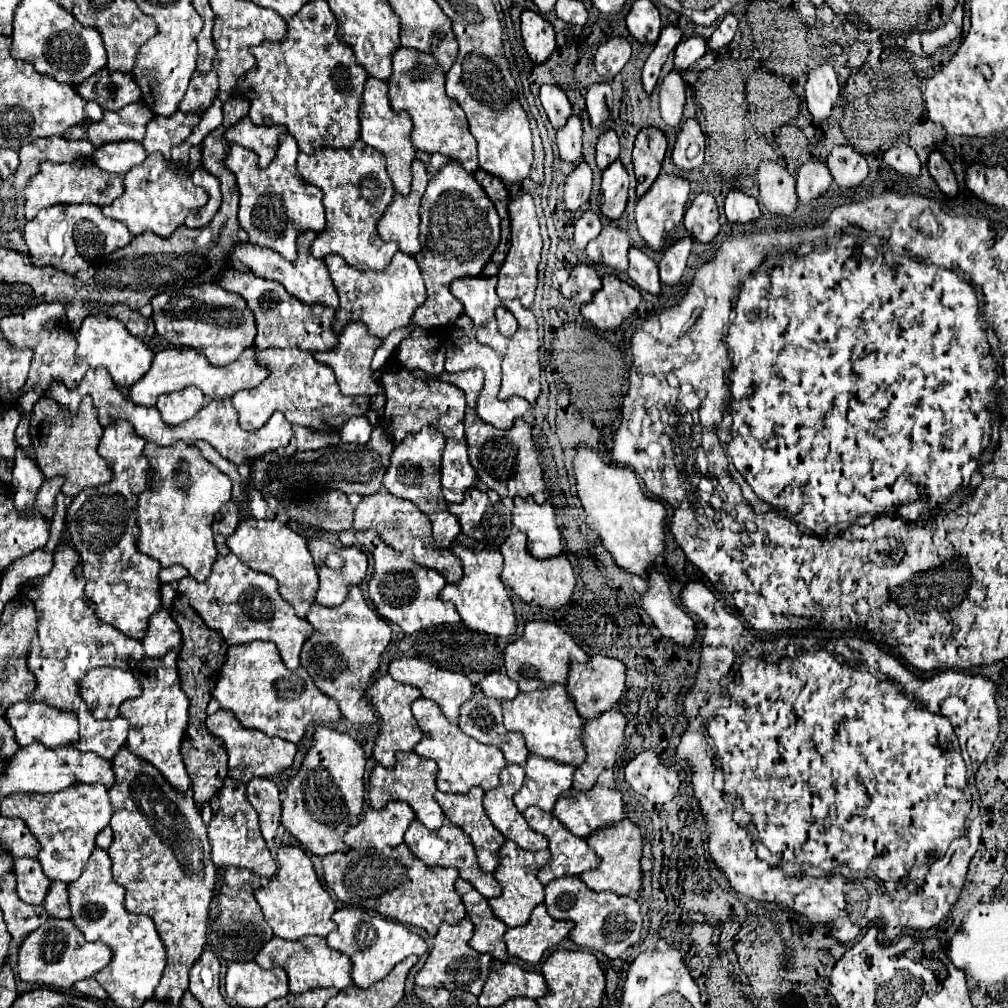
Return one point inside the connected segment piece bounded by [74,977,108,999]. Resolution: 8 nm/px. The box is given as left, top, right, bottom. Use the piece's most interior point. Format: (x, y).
(89, 987)

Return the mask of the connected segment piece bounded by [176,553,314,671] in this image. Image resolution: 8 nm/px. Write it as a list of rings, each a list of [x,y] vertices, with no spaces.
[[[236,555],[218,557],[208,581],[198,583],[192,577],[178,581],[176,591],[188,597],[192,609],[204,619],[204,623],[218,631],[228,645],[242,645],[250,641],[272,641],[280,649],[282,661],[288,669],[300,665],[302,645],[312,637],[314,629],[306,619],[296,617],[294,609],[278,593],[278,583],[274,577],[254,571],[244,565]]]

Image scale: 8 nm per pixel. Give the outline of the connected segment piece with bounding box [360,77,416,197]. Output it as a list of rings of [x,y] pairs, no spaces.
[[[368,77],[366,85],[364,85],[364,95],[362,95],[360,125],[362,125],[362,141],[384,153],[388,175],[394,181],[396,191],[406,197],[410,193],[412,161],[416,159],[416,147],[410,141],[412,119],[408,117],[408,113],[392,109],[390,101],[388,101],[388,85],[386,85],[386,81],[380,81],[376,77]]]

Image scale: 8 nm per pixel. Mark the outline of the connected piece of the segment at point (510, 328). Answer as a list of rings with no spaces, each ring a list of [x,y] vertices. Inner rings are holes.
[[[504,307],[496,309],[496,319],[498,319],[500,333],[502,333],[504,337],[512,337],[512,335],[516,333],[516,329],[518,329],[518,323],[516,323],[514,315],[512,315],[508,309],[504,309]]]

